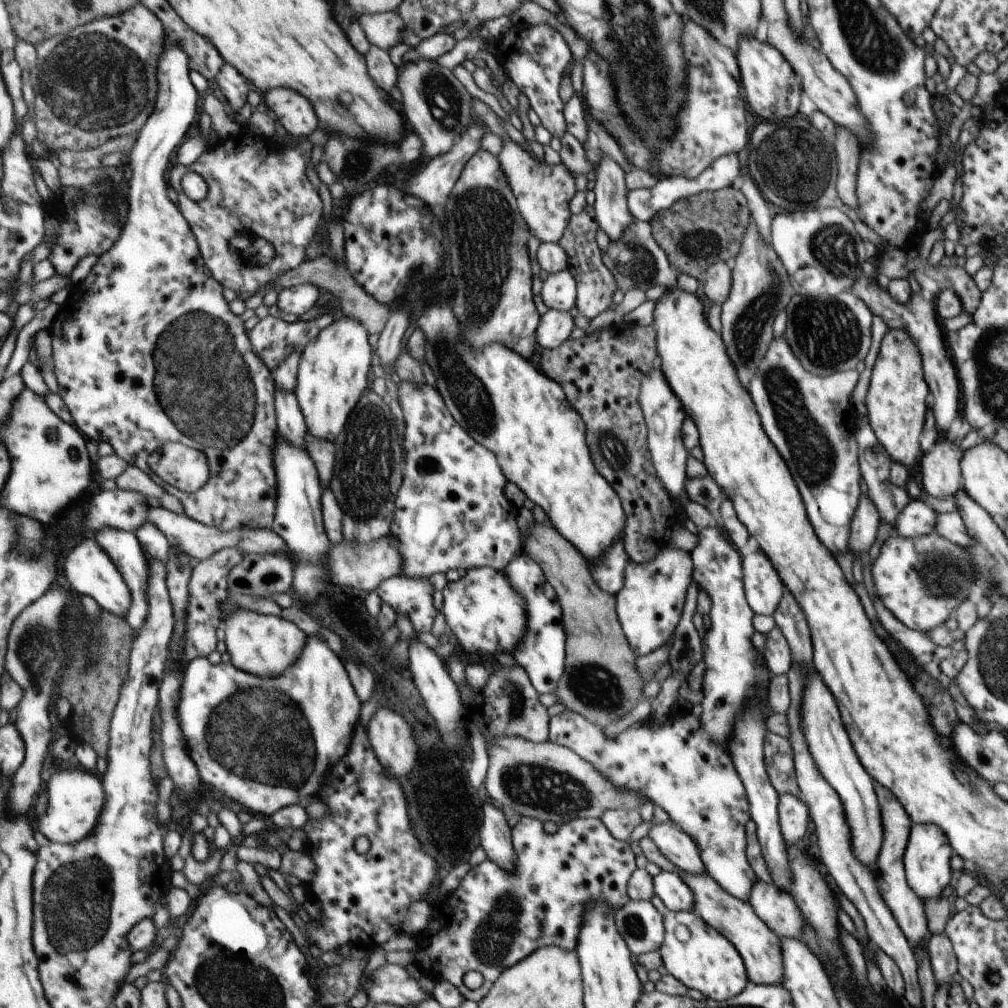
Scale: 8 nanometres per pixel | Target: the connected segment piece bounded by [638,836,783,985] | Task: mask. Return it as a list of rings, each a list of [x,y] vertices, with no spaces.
[[[647,836],[638,841],[647,862],[655,863],[661,871],[676,872],[683,882],[691,889],[694,905],[692,910],[699,918],[728,939],[736,948],[745,963],[746,977],[759,985],[782,984],[782,948],[779,948],[779,936],[774,933],[754,913],[749,902],[735,898],[734,895],[724,891],[704,870],[700,875],[690,875],[679,870],[662,854],[655,843]]]

